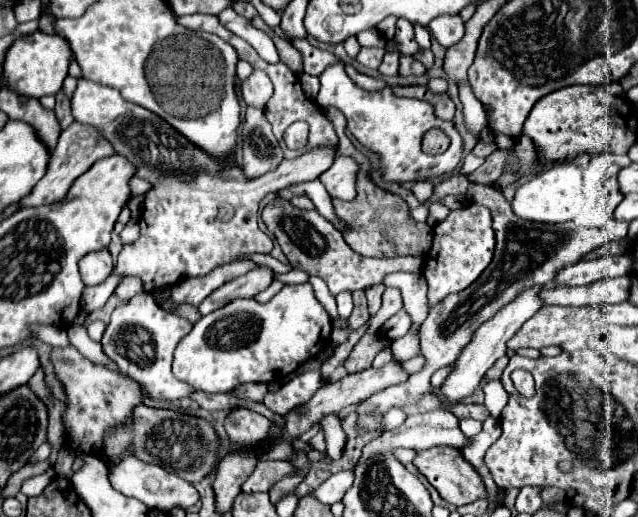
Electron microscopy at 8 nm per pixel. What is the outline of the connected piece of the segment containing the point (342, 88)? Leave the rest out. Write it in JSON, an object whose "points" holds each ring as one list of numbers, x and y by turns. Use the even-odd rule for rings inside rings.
{"points":[[336,62,328,66,320,76,320,92,316,96,316,102,326,108,334,106,338,108,346,120,348,130,356,136,356,140,366,146,368,150,376,152,382,158,384,164,384,178,392,182,412,182,412,180,426,180,442,176,458,166,462,160,462,138,452,122,444,122,434,116,434,110,424,100,414,98,398,98,390,88,384,88,382,92,366,92,358,88,344,72,344,62],[438,128,450,138,450,146,444,154,428,156,422,152,422,138,428,130]]}

